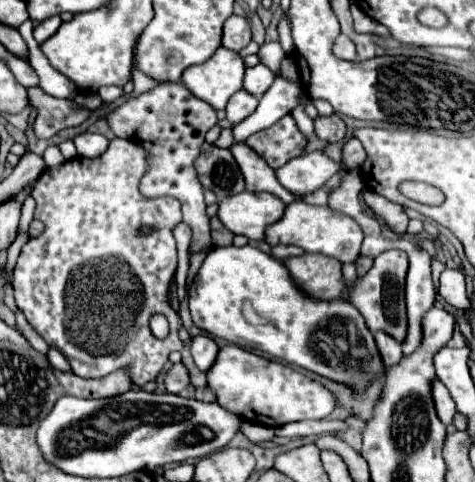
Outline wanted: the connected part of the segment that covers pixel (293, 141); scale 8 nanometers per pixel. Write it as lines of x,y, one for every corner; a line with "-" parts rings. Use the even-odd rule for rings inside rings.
287,115
285,119
277,121
277,125
263,129
261,133
253,133
247,145
265,157
269,167
279,169
289,159
301,155
307,142
308,139
298,130
295,119

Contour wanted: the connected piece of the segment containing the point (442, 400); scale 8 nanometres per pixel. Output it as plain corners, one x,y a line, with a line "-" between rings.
435,381
431,383
431,393
433,393
433,401
435,401
435,411
437,411
437,417
449,425
453,415
455,415
455,401
451,399
449,391
445,389
445,385
441,385
441,381

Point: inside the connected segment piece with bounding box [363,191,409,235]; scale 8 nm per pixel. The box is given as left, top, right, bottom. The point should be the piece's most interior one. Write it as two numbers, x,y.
394,216

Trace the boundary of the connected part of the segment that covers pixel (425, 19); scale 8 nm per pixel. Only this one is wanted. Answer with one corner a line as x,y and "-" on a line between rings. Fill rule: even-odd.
433,7
421,9
419,21
421,21
423,25
427,25
427,27
445,27
445,25
447,25
447,17
445,17
439,9
433,9

